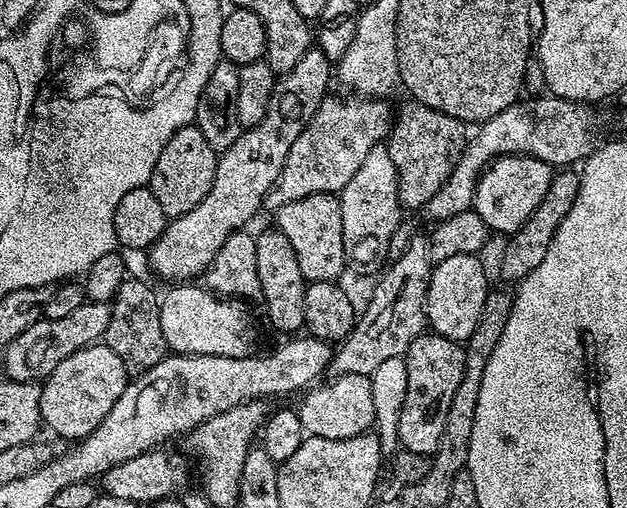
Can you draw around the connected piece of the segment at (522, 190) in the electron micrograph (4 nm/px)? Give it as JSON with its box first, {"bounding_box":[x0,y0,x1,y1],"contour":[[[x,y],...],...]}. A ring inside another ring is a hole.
{"bounding_box":[473,155,555,232],"contour":[[[504,155],[495,159],[478,179],[473,210],[478,212],[491,232],[516,232],[520,225],[524,225],[524,221],[528,221],[528,217],[532,217],[540,201],[544,201],[555,174],[555,168],[549,163],[534,159],[530,155]]]}

